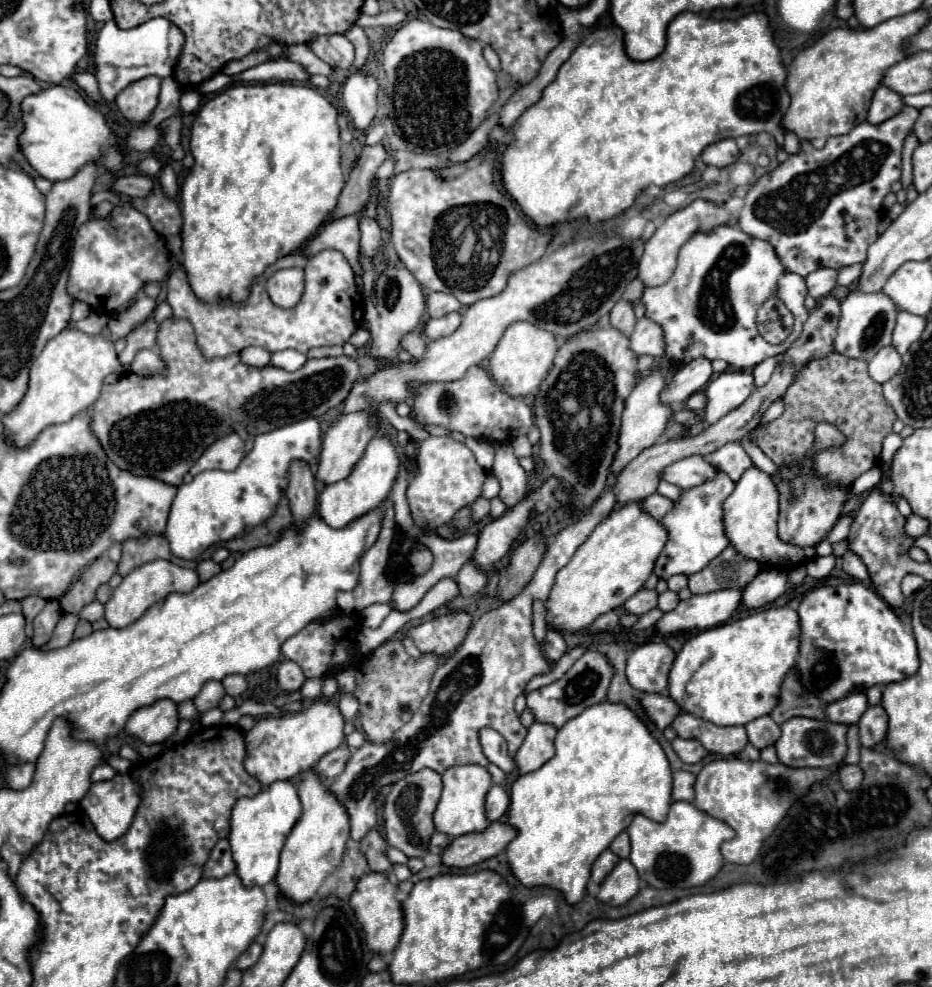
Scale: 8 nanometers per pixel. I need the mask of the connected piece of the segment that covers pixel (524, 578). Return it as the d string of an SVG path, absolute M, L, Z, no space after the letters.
M528 537L512 553L508 563L498 571L498 599L502 603L516 597L532 579L546 553L544 539Z

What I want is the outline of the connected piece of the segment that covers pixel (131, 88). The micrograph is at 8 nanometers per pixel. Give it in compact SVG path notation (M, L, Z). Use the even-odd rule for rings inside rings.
M144 77L128 85L118 95L116 105L130 123L146 123L158 105L158 93L160 93L160 79Z

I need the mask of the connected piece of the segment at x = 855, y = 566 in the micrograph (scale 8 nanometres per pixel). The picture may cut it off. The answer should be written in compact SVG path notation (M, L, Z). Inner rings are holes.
M848 551L846 555L844 555L844 571L848 573L848 575L852 575L854 579L858 579L858 581L868 581L868 569L866 569L866 565L852 553L852 551Z

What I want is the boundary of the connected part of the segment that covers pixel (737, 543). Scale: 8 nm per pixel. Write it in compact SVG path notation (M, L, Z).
M758 467L748 469L742 479L736 483L732 495L724 501L724 531L730 545L744 557L754 561L772 561L772 569L788 573L802 559L804 563L814 557L814 549L796 547L792 543L784 543L778 537L778 489L772 477Z

